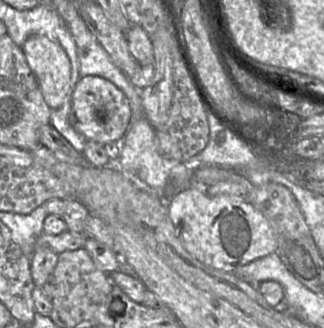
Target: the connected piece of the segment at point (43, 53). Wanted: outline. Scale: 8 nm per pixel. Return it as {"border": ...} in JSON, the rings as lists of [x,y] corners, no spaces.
{"border":[[[31,35],[22,45],[27,64],[51,110],[63,102],[70,80],[70,62],[62,47],[45,36]]]}

